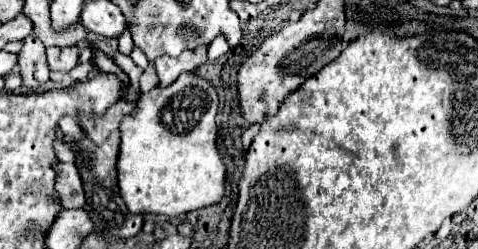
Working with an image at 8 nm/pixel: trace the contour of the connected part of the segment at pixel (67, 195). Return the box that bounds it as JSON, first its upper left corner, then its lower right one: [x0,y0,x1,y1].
[55,164,85,208]

